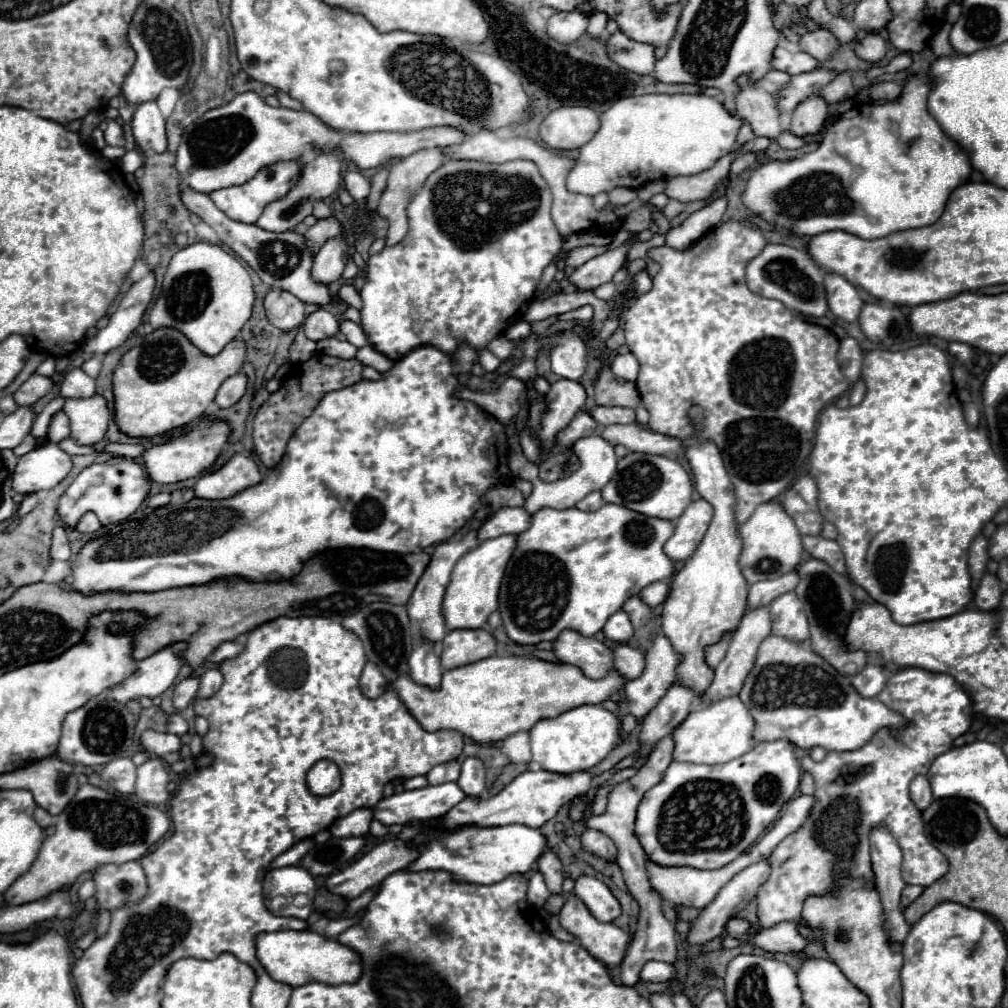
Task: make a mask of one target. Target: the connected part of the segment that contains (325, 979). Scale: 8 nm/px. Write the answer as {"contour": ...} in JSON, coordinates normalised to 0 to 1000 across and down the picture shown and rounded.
{"contour":[[[275,924],[261,926],[255,930],[255,949],[265,961],[265,965],[279,975],[289,979],[299,979],[305,975],[322,975],[322,977],[340,977],[354,975],[360,967],[358,949],[352,941],[326,932],[313,924]]]}

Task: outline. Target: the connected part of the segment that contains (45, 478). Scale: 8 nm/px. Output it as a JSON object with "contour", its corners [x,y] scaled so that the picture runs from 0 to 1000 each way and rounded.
{"contour":[[[39,441],[27,451],[19,453],[13,471],[13,483],[17,489],[29,491],[43,485],[53,485],[70,467],[70,453],[57,441]]]}

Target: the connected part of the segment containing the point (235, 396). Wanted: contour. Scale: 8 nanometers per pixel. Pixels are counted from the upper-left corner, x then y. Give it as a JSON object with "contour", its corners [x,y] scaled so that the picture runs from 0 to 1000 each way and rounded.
{"contour":[[[235,370],[231,374],[227,374],[215,388],[215,394],[213,394],[213,400],[223,406],[223,404],[229,404],[233,402],[245,388],[245,372],[243,370]]]}

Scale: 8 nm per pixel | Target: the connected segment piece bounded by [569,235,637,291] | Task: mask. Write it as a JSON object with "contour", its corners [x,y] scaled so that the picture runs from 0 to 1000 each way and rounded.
{"contour":[[[628,233],[616,245],[602,247],[598,253],[584,257],[580,263],[572,265],[572,269],[564,275],[564,279],[568,283],[572,283],[572,287],[576,287],[576,289],[590,287],[598,281],[604,281],[608,277],[608,273],[618,265],[620,257],[622,257],[622,251],[624,251],[624,247],[630,239],[632,237]]]}

